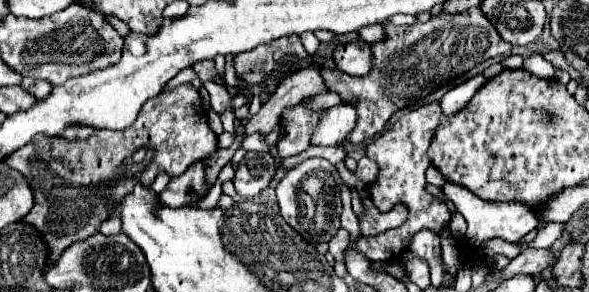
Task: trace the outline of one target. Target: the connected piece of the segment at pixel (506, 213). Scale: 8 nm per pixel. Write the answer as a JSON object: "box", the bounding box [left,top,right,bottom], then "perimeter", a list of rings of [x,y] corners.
{"box":[442,182,538,248],"perimeter":[[[446,182],[442,190],[454,202],[456,210],[464,216],[464,220],[468,222],[468,230],[466,230],[464,238],[470,246],[478,248],[492,238],[502,238],[502,240],[514,244],[520,238],[524,238],[530,230],[534,230],[538,224],[534,210],[526,210],[526,206],[522,206],[522,202],[486,202],[486,200],[480,200],[478,196],[474,196],[470,190],[466,190],[458,184],[450,184],[450,182]]]}

